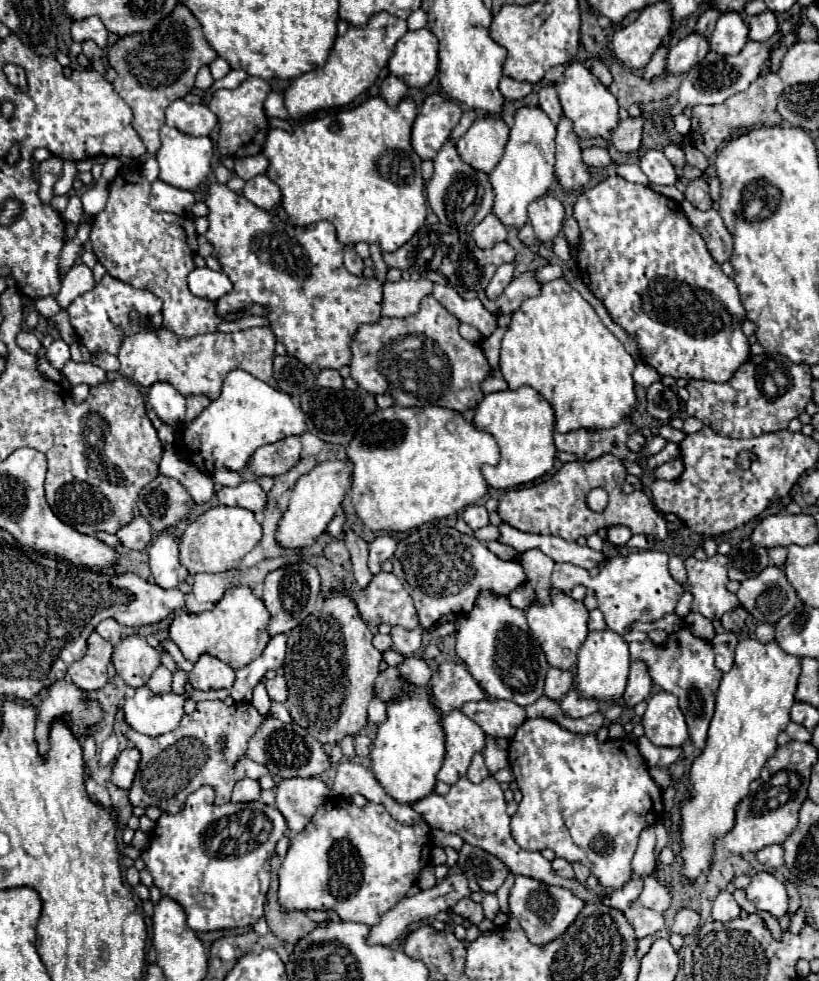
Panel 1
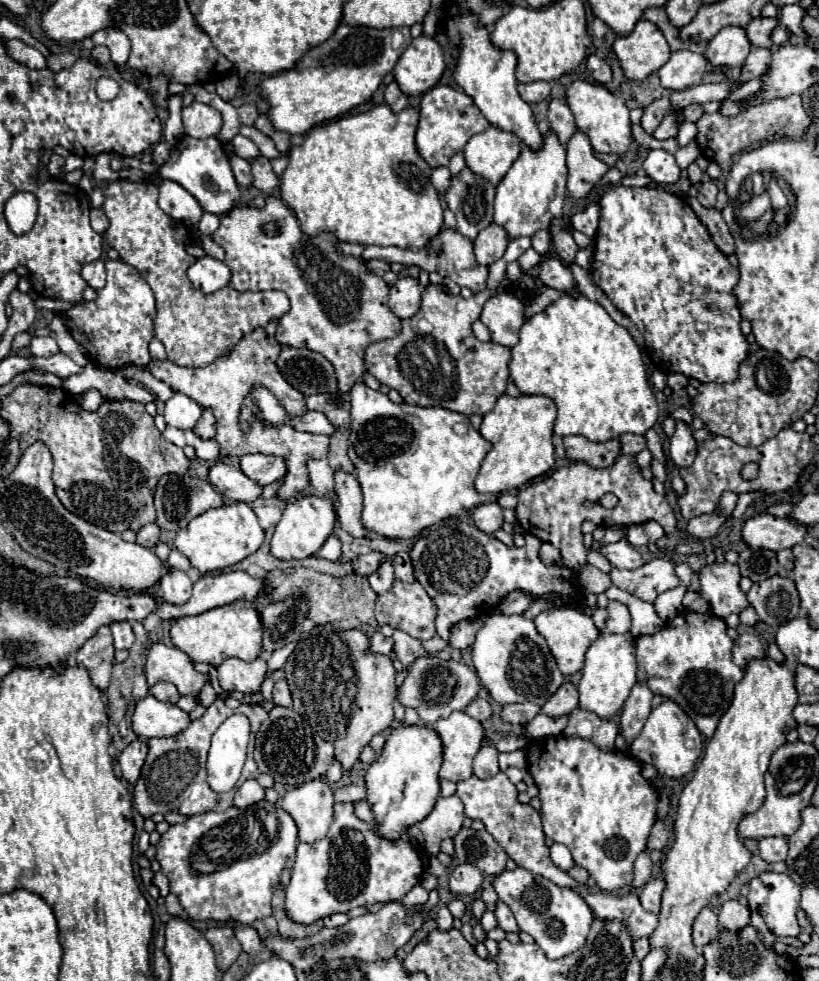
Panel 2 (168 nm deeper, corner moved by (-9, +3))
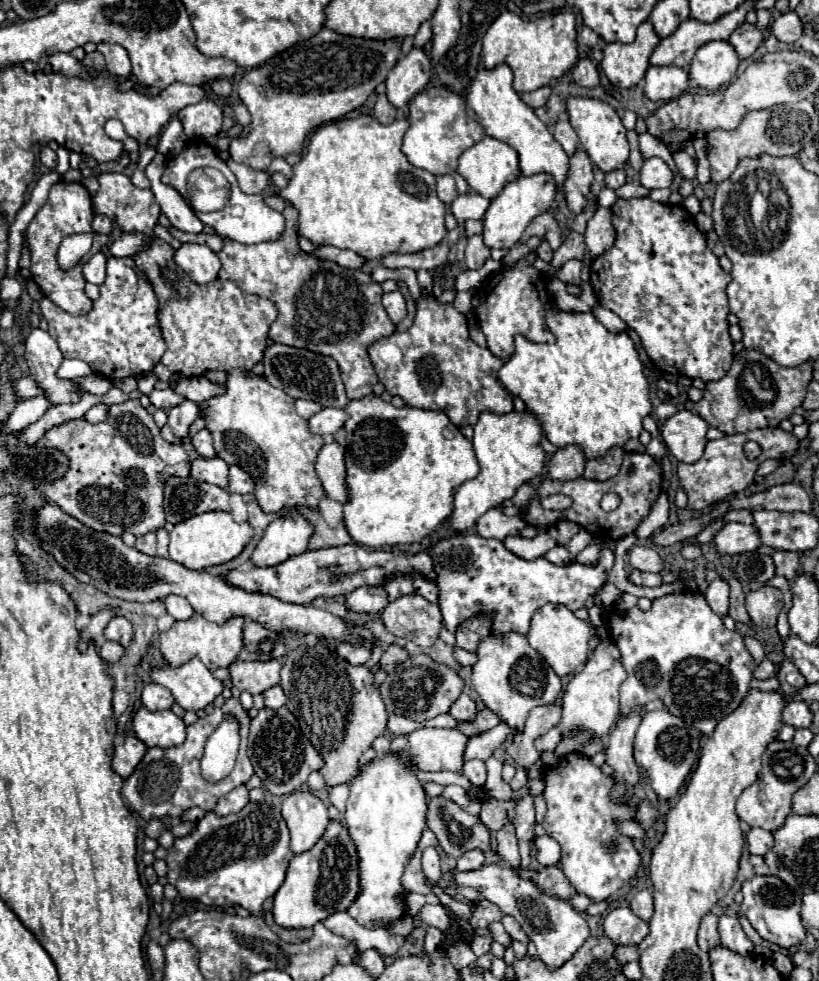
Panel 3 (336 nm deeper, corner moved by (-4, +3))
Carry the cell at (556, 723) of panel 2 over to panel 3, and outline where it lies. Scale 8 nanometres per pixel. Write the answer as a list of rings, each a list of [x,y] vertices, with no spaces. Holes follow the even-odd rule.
[[[498,724],[496,728],[488,730],[484,734],[472,736],[464,748],[464,760],[472,760],[472,758],[488,760],[494,754],[494,750],[506,742],[510,732],[512,732],[512,728],[508,724]]]

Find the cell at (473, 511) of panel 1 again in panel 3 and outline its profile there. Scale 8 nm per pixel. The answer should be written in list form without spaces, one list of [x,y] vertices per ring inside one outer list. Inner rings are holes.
[[[492,508],[478,520],[476,530],[484,538],[504,540],[506,536],[518,536],[524,526],[526,524],[524,524],[520,514],[518,516],[506,516],[500,508]]]

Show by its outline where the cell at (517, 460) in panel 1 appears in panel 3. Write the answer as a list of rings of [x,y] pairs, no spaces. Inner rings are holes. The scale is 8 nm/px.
[[[484,412],[476,426],[472,446],[480,464],[480,474],[470,482],[464,482],[454,494],[454,510],[450,518],[450,528],[456,532],[466,532],[476,526],[476,520],[490,508],[500,508],[514,492],[528,480],[536,478],[544,470],[544,450],[540,446],[542,426],[532,412],[510,412],[496,416]]]

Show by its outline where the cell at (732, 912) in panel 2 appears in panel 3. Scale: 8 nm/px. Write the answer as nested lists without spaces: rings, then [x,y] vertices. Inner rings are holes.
[[[720,916],[720,924],[718,924],[718,932],[722,938],[722,946],[740,954],[740,956],[750,956],[754,952],[754,944],[750,942],[750,938],[744,934],[738,918],[734,916]]]

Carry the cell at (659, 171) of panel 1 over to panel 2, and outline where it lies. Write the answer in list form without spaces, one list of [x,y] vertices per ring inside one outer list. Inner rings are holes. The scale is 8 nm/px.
[[[649,150],[643,162],[643,170],[657,184],[673,184],[681,178],[681,170],[675,162],[675,156],[671,156],[665,150]]]

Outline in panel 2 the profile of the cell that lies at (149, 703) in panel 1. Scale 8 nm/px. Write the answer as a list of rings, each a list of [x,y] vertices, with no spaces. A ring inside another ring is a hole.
[[[145,696],[135,704],[133,730],[141,738],[153,736],[175,736],[189,726],[191,718],[177,704],[161,702],[155,696]]]

